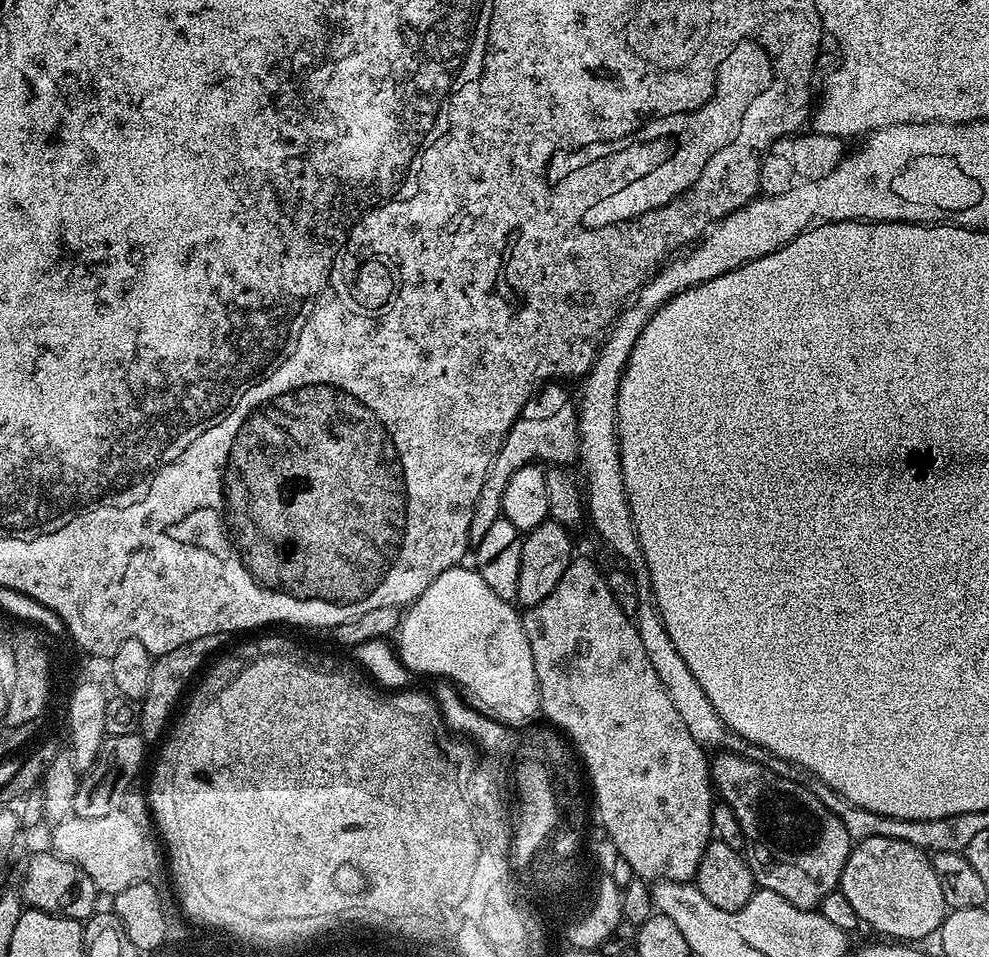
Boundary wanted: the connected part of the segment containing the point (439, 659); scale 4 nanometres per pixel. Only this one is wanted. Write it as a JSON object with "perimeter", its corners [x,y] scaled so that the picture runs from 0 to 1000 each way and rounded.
{"perimeter":[[[464,589],[457,592],[455,596],[448,597],[447,600],[428,618],[428,621],[410,636],[405,645],[404,655],[402,655],[400,659],[400,668],[402,667],[402,671],[400,670],[400,680],[406,693],[408,693],[416,703],[422,705],[423,703],[433,704],[435,708],[454,708],[472,725],[475,736],[485,743],[485,745],[489,745],[489,747],[502,753],[506,753],[508,757],[517,761],[525,761],[524,759],[528,758],[531,760],[540,752],[538,750],[541,747],[543,748],[546,740],[544,738],[544,717],[542,716],[541,701],[537,689],[537,678],[535,678],[532,660],[528,655],[525,636],[517,628],[510,627],[504,624],[504,621],[497,620],[495,612],[488,607],[487,602],[483,600],[478,592],[473,591],[473,594],[471,594],[470,591],[469,589]]]}

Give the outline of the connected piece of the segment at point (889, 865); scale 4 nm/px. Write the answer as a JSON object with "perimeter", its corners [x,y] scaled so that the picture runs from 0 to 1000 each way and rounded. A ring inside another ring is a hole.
{"perimeter":[[[880,879],[869,883],[862,889],[851,932],[863,943],[871,962],[895,979],[934,978],[957,961],[943,900],[915,882]]]}

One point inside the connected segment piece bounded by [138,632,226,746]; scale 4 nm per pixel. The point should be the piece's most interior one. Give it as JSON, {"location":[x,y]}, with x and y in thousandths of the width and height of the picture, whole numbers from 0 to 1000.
{"location":[173,702]}

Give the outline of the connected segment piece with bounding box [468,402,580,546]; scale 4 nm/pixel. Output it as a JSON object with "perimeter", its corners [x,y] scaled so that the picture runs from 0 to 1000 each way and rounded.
{"perimeter":[[[572,421],[557,436],[543,439],[529,438],[528,441],[524,441],[511,467],[507,469],[502,482],[496,483],[495,491],[492,492],[491,502],[487,506],[486,515],[483,516],[483,524],[480,525],[478,540],[475,543],[474,567],[479,571],[485,568],[492,555],[506,542],[509,513],[521,492],[542,480],[552,482],[558,487],[575,486],[574,483],[583,480],[585,465],[583,433],[579,421]]]}

